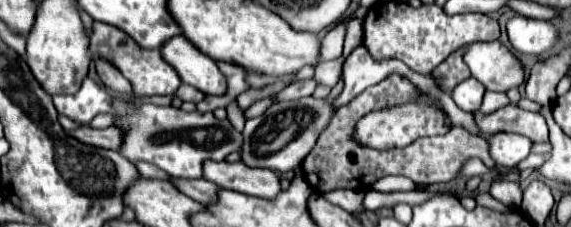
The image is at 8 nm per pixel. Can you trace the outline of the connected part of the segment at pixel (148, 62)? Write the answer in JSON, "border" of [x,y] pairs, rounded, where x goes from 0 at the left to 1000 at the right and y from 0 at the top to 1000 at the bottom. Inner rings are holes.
{"border":[[[166,97],[163,106],[163,150],[159,150],[159,238],[163,247],[180,247],[184,264],[198,273],[198,291],[229,361],[233,405],[240,423],[292,423],[292,414],[306,414],[310,388],[317,379],[317,344],[310,335],[310,317],[303,308],[303,291],[296,291],[285,247],[282,220],[250,220],[236,194],[236,176],[229,159],[222,159],[215,132],[201,123],[201,115],[187,115],[180,97]]]}

